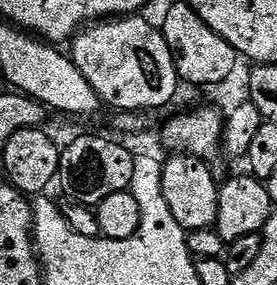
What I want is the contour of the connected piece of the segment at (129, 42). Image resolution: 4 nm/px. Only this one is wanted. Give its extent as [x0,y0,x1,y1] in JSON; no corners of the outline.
[68,16,180,112]

